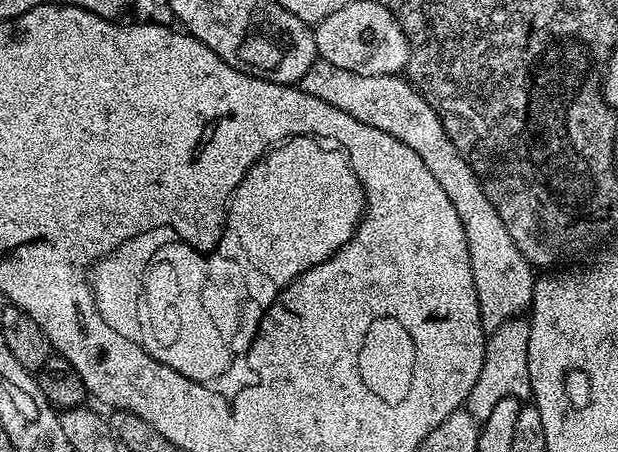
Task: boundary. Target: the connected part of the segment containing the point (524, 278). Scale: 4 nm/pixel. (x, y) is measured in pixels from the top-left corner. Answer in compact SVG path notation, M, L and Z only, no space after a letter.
M319 59L312 63L312 67L308 67L304 79L298 81L297 88L310 92L314 97L320 95L320 99L324 99L324 103L329 105L336 95L337 109L344 99L345 113L352 103L352 119L368 123L400 139L400 143L412 147L412 151L416 151L416 155L424 159L424 167L428 167L428 171L436 175L436 183L444 187L444 195L452 199L452 207L456 207L456 215L460 215L464 239L468 243L472 275L476 283L476 299L482 316L482 329L486 334L494 333L506 321L521 318L529 310L530 304L534 301L535 270L530 262L524 259L516 243L512 243L512 235L508 235L504 219L496 215L496 207L492 207L488 195L484 195L478 176L470 170L470 164L456 151L452 139L448 139L438 112L419 95L409 80L398 75L356 75L352 71L332 67L332 63Z

